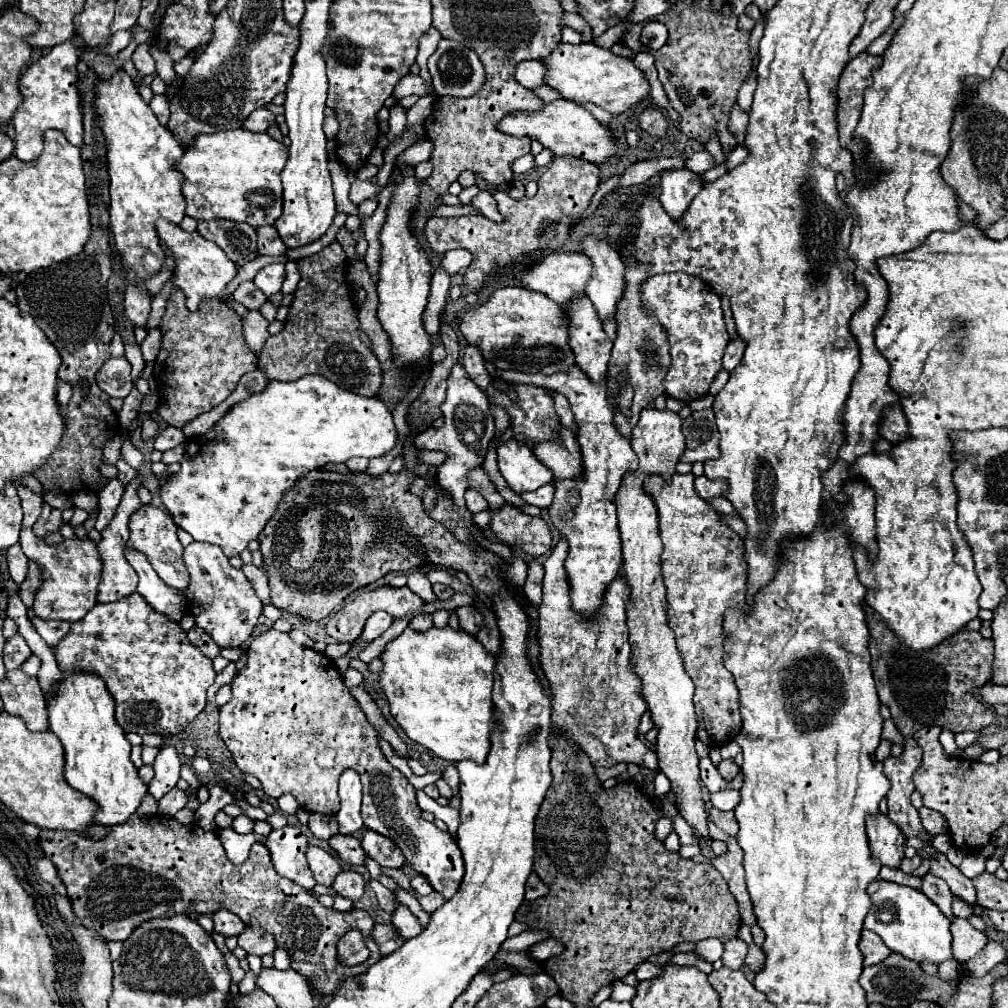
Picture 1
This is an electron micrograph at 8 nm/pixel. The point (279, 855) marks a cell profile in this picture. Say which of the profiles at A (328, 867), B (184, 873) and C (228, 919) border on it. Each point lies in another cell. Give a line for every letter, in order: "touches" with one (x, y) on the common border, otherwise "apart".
A: touches (308, 865)
B: touches (283, 875)
C: apart

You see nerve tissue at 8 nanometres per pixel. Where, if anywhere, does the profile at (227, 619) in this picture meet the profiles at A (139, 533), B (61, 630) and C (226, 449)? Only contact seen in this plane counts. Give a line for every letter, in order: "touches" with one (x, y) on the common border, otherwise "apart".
A: touches (186, 567)
B: apart
C: touches (213, 544)

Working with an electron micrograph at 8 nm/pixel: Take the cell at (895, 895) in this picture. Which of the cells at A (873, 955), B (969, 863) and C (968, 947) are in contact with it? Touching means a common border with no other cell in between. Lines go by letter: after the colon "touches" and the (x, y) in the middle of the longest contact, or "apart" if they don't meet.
A: touches (880, 939)
B: apart
C: touches (952, 939)

